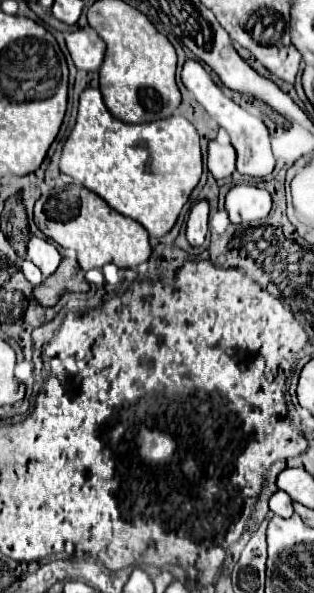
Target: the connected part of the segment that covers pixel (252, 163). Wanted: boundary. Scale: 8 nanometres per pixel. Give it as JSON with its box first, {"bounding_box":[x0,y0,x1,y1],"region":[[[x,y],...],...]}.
{"bounding_box":[182,58,274,178],"region":[[[194,58],[186,60],[186,64],[182,68],[182,82],[194,94],[198,104],[202,104],[204,110],[220,124],[220,128],[224,128],[228,132],[230,142],[232,142],[232,146],[238,154],[236,170],[242,176],[250,176],[250,178],[270,176],[272,170],[274,170],[274,156],[272,156],[272,150],[270,150],[270,134],[268,134],[266,124],[260,118],[246,112],[242,106],[238,106],[232,98],[228,98],[226,92],[220,86],[216,86],[212,76],[204,70],[204,66],[198,60],[194,60]]]}

